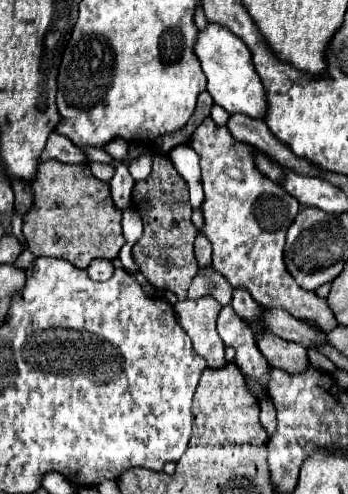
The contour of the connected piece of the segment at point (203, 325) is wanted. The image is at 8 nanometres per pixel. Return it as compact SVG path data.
M201 297L195 301L179 301L175 311L181 327L191 337L197 355L201 355L211 369L223 369L227 365L225 345L215 329L221 305L213 297Z

